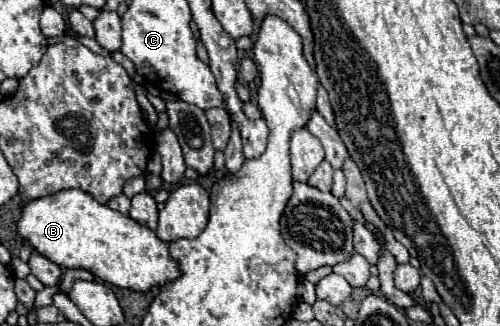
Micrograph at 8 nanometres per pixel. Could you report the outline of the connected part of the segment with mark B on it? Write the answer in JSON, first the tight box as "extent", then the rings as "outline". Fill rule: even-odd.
{"extent":[18,190,182,292],"outline":[[[62,190],[52,196],[30,200],[18,222],[20,238],[26,238],[36,252],[60,268],[84,268],[96,278],[118,288],[148,292],[182,276],[180,264],[170,256],[168,242],[160,240],[154,230],[140,226],[130,216],[98,204],[82,190]]]}

